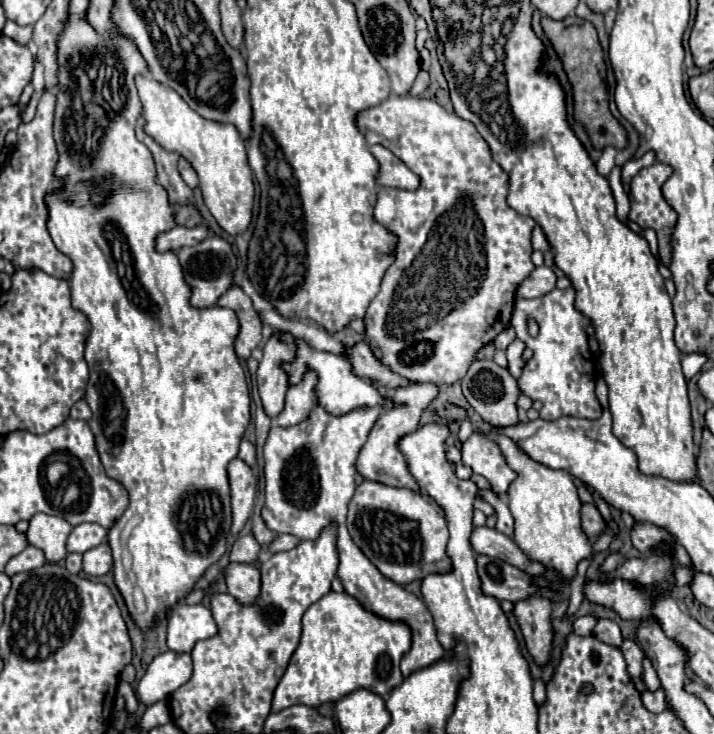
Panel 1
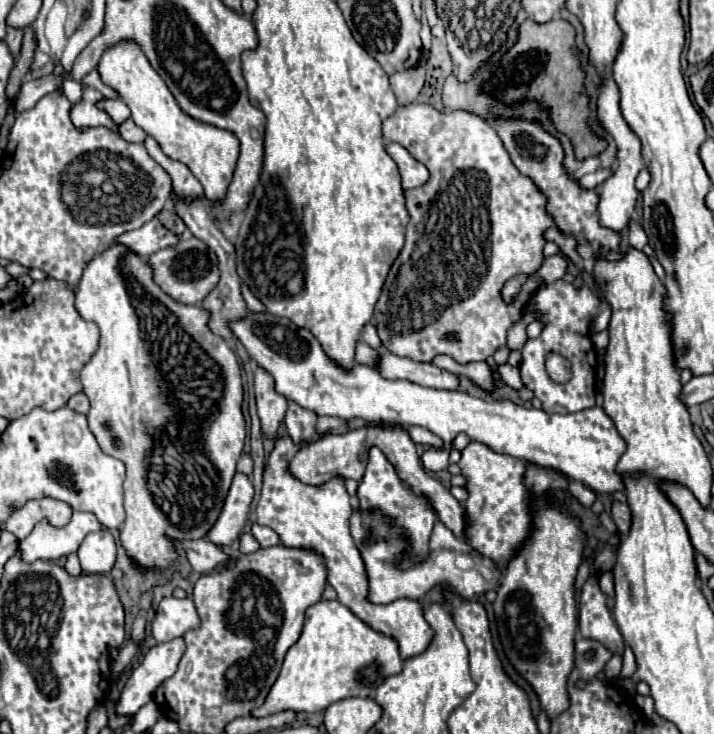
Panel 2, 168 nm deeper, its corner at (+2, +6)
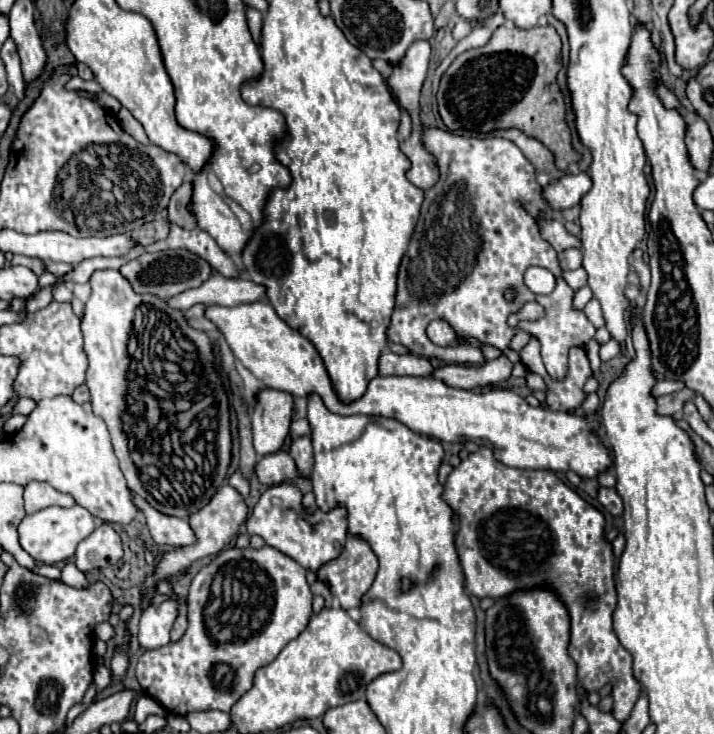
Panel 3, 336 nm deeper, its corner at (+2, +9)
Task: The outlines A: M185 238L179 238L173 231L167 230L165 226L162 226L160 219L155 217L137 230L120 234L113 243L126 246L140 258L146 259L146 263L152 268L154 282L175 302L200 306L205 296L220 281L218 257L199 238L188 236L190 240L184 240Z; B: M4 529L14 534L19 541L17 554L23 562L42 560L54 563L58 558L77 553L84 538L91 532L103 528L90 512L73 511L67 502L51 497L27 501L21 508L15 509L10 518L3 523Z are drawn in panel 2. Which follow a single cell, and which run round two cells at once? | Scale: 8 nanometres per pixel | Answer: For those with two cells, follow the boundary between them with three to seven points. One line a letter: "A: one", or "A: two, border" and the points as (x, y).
A: two, border (180, 238), (173, 245), (154, 251), (147, 259)
B: two, border (73, 511), (69, 520), (64, 525), (52, 525), (43, 518), (25, 537), (18, 540)

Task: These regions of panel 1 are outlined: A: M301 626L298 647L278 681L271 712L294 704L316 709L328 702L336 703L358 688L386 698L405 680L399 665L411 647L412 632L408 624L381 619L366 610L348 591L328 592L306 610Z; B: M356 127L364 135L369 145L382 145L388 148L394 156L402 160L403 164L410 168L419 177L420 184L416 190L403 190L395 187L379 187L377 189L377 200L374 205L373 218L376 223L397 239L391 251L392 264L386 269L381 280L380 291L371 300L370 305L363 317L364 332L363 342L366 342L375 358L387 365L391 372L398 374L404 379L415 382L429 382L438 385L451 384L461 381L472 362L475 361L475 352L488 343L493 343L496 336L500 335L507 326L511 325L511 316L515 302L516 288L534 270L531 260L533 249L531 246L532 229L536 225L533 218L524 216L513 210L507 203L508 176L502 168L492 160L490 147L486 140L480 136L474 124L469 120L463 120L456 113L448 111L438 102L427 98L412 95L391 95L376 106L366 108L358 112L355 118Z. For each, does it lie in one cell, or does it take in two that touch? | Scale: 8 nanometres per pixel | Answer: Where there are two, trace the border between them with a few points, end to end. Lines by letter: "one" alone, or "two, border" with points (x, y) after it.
A: one
B: one

